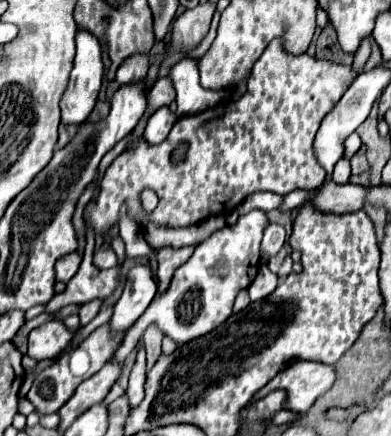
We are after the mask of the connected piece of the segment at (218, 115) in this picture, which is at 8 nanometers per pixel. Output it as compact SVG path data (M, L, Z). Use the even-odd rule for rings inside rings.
M274 38L268 44L268 50L264 50L264 54L254 64L248 78L248 90L238 100L224 100L218 106L204 110L202 114L178 118L168 138L160 144L148 144L144 142L144 136L140 136L134 142L132 150L124 150L106 168L96 200L90 200L86 204L82 214L84 222L92 226L94 234L106 236L110 228L120 222L120 210L122 206L126 206L128 216L134 218L138 224L152 222L156 226L188 228L192 224L206 220L210 214L216 216L216 214L232 212L246 196L260 190L286 196L296 188L318 188L324 182L326 172L312 154L312 140L322 118L340 100L340 96L352 84L352 80L354 80L352 68L328 60L316 60L310 58L308 54L300 54L300 56L290 54L284 48L284 40ZM180 142L188 142L190 148L186 160L176 166L170 162L170 156ZM146 188L158 192L160 202L154 212L146 212L142 206L140 194Z

